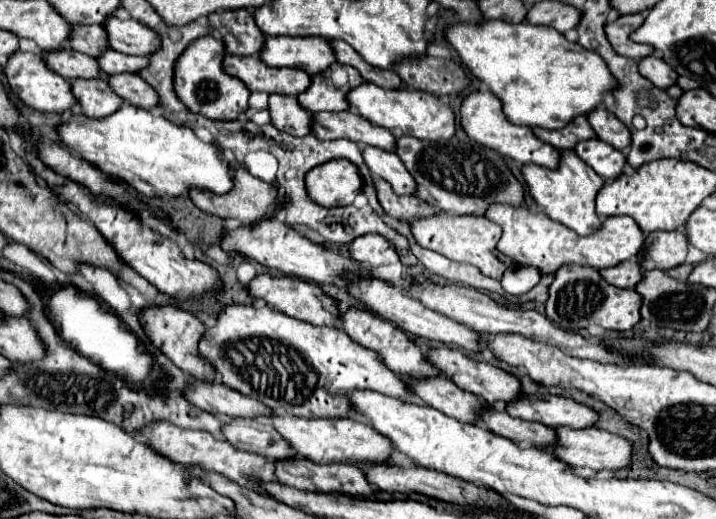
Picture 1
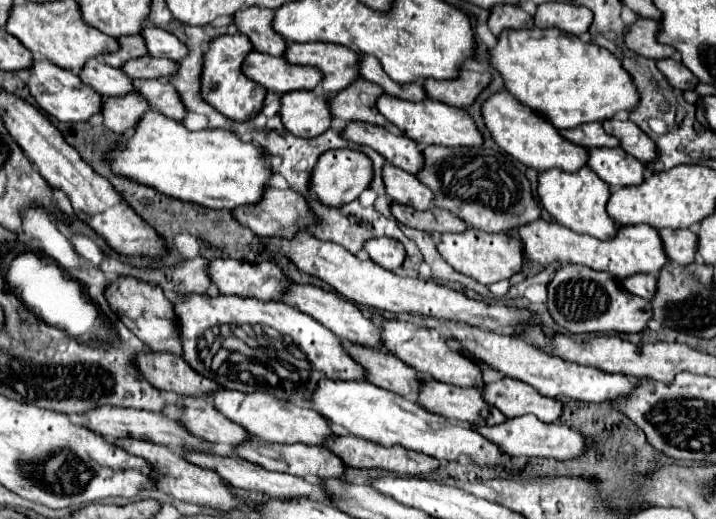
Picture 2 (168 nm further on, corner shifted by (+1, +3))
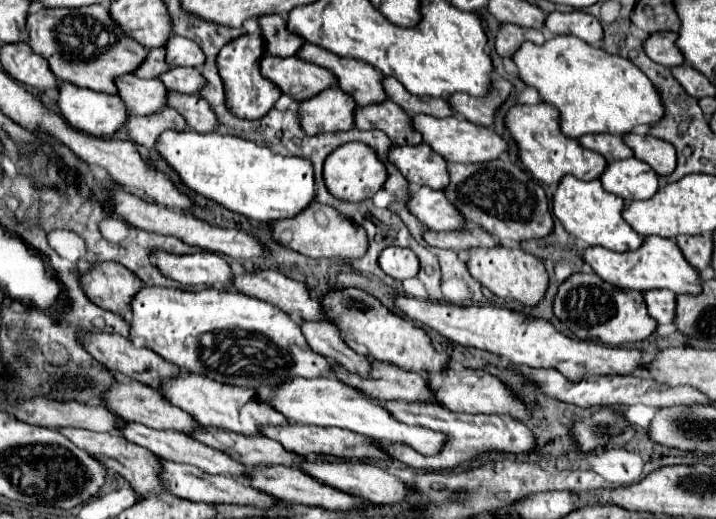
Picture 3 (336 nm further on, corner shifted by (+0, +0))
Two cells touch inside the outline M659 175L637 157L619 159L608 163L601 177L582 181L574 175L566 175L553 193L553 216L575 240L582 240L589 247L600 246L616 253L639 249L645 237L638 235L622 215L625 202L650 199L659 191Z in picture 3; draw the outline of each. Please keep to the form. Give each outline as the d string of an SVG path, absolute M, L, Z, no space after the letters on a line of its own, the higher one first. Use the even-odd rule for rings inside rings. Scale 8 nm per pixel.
M637 157L608 163L599 180L607 193L625 202L650 199L659 191L659 175Z
M566 175L555 188L553 196L553 216L575 240L582 240L589 247L600 246L616 253L639 249L643 245L645 237L635 233L624 220L625 200L607 193L599 179L582 181L574 175Z

